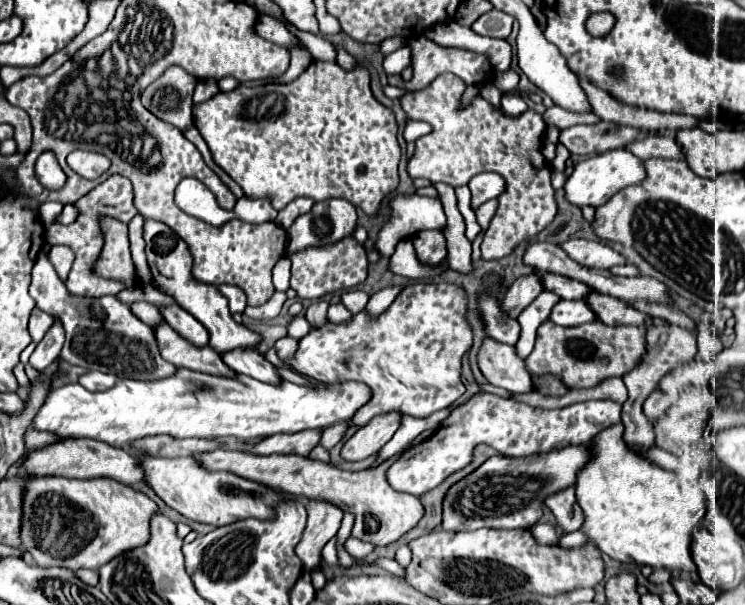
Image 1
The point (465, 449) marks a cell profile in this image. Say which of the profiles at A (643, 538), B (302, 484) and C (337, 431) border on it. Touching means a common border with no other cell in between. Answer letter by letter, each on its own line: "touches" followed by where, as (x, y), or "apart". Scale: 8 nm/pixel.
A: touches (603, 429)
B: touches (396, 488)
C: apart

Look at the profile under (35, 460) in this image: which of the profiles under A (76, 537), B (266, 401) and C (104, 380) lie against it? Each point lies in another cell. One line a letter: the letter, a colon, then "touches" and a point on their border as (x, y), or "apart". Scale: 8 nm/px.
A: touches (88, 478)
B: touches (97, 440)
C: apart

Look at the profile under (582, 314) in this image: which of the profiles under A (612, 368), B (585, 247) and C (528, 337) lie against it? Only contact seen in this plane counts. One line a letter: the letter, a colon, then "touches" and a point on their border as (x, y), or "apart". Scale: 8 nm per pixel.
A: touches (570, 326)
B: apart
C: touches (552, 308)

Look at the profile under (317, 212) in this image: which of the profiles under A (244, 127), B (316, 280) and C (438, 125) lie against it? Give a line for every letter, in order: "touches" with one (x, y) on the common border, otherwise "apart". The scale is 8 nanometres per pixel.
A: touches (338, 197)
B: touches (321, 246)
C: apart

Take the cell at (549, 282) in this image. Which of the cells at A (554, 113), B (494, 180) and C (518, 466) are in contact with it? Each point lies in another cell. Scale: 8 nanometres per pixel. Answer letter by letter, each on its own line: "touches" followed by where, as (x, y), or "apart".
A: apart
B: apart
C: apart

